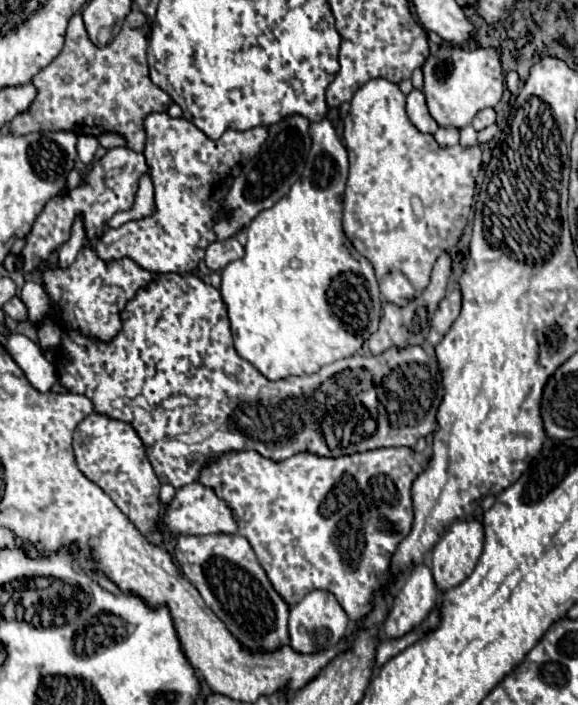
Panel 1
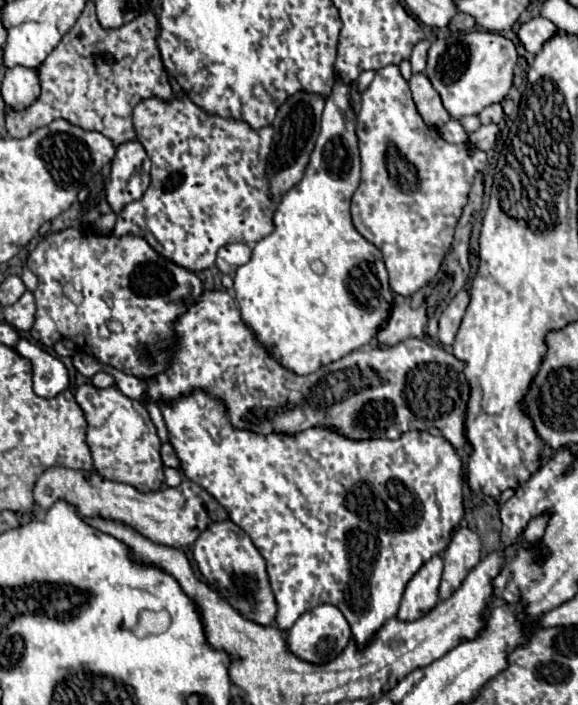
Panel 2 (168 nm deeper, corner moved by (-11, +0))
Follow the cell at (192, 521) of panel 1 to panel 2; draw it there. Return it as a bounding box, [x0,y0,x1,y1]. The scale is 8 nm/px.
[34,466,228,548]

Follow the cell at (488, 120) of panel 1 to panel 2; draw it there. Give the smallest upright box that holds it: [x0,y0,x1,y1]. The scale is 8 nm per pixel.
[478,104,504,124]

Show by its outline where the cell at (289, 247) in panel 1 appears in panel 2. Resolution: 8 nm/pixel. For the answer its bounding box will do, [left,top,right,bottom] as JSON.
[234,76,394,376]

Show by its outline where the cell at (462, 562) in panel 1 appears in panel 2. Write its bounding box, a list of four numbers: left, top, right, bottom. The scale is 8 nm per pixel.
[438,528,480,600]

